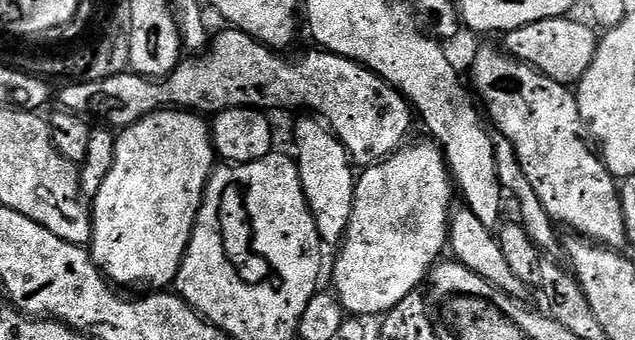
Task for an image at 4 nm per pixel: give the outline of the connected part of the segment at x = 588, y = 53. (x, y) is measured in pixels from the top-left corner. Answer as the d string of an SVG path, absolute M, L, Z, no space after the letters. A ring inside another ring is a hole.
M561 18L530 22L503 37L503 51L514 57L515 60L521 60L523 64L528 64L531 68L537 68L554 82L569 86L579 85L581 78L586 74L586 70L590 70L596 57L598 32L591 23L583 24L580 20L572 19Z

